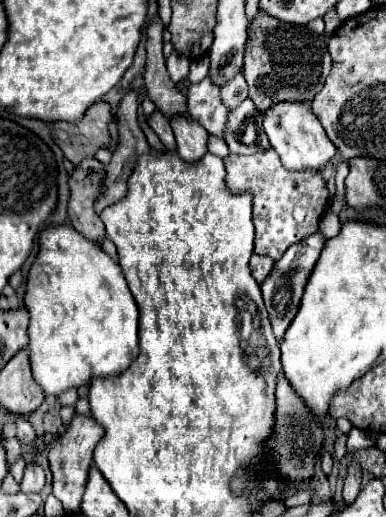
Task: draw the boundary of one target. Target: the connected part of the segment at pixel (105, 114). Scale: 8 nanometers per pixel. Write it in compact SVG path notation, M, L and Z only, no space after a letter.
M105 101L93 103L85 117L77 123L59 121L51 125L51 135L61 147L65 157L75 165L87 157L93 157L99 149L109 147L109 123L113 121L111 105Z

